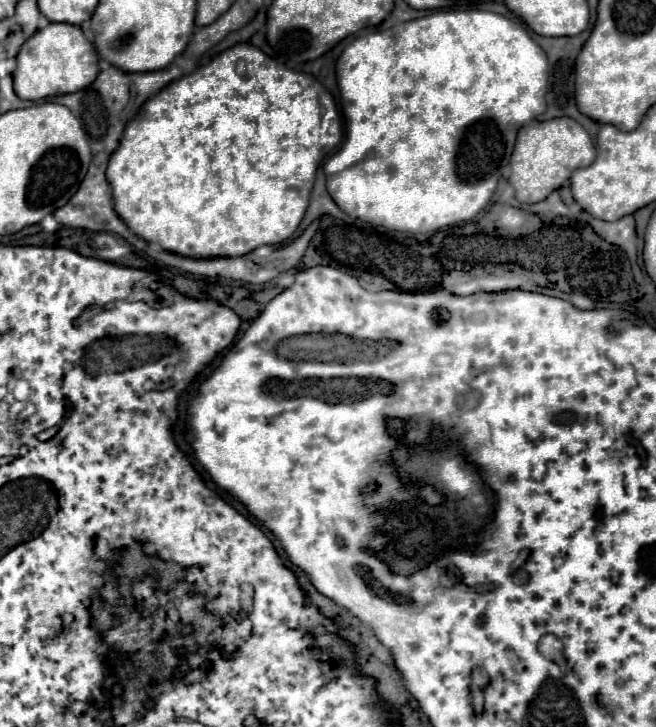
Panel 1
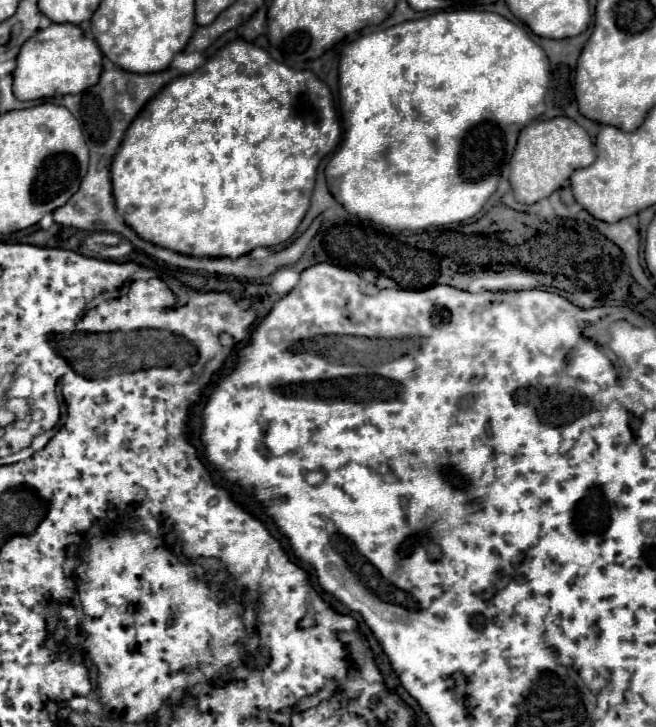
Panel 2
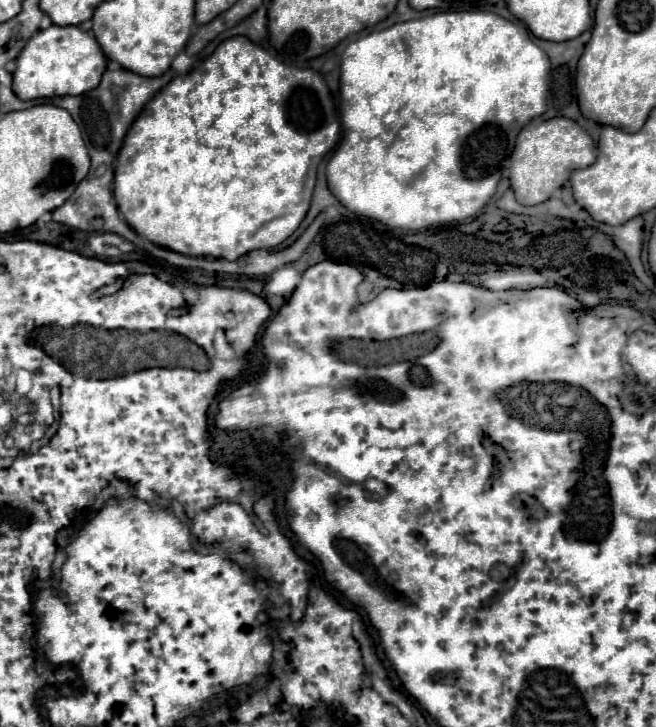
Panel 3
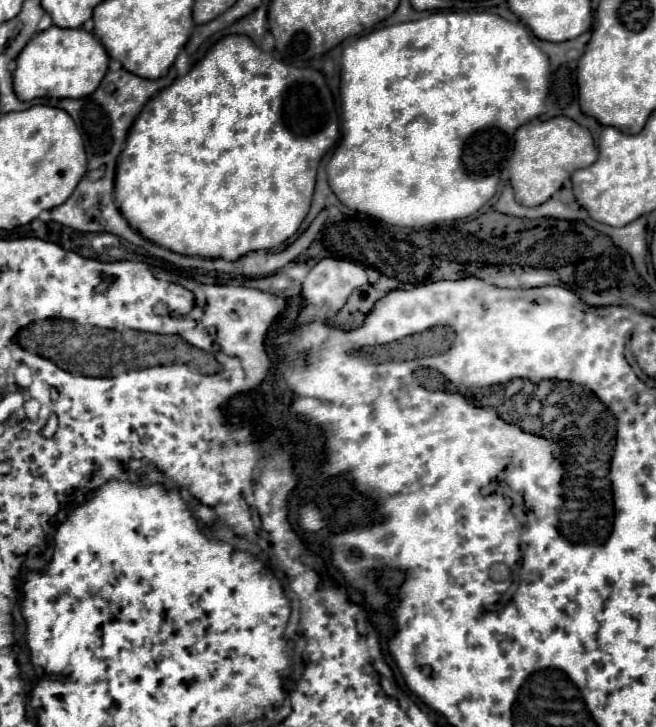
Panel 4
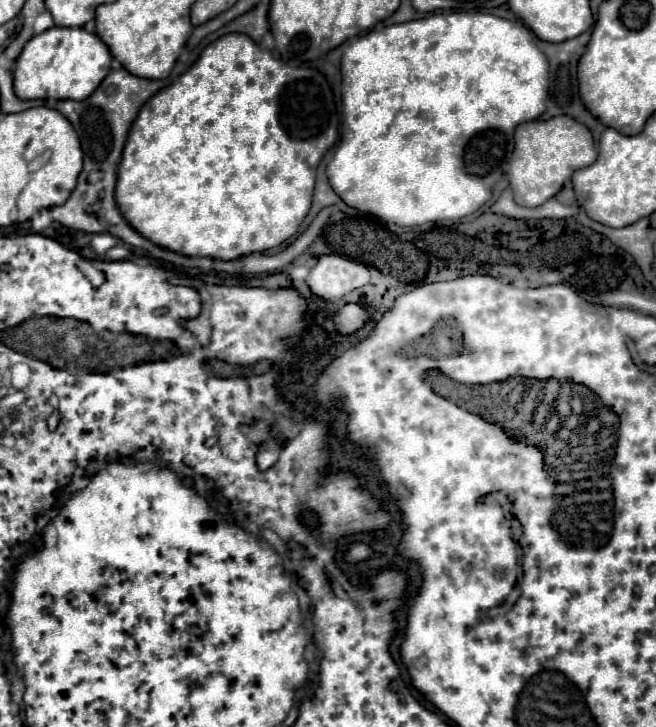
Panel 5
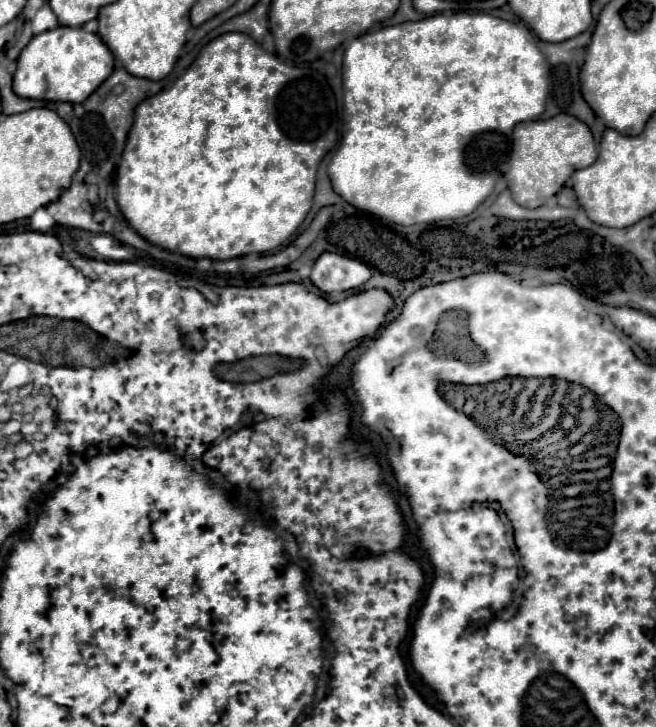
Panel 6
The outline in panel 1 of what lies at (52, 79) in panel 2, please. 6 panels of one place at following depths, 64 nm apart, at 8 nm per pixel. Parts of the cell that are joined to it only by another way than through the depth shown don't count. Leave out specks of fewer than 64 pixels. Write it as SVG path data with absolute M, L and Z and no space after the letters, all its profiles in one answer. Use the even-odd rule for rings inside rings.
M48 24L30 36L16 56L14 92L22 100L42 100L48 96L70 94L86 88L98 76L98 56L92 42L86 40L80 26Z

